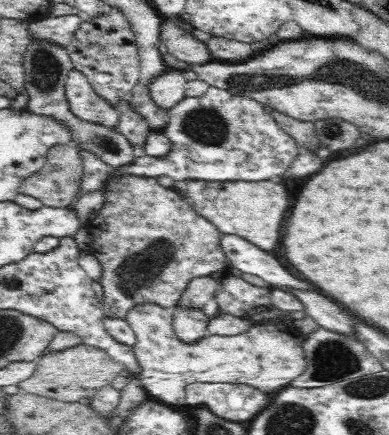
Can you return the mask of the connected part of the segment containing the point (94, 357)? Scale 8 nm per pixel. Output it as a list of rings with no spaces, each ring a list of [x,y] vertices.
[[[79,342],[78,346],[48,352],[37,359],[37,368],[31,378],[18,386],[22,392],[39,395],[47,399],[55,399],[66,403],[76,403],[81,398],[92,398],[99,388],[111,385],[114,378],[123,369],[121,364],[109,358],[101,348],[87,347]]]

